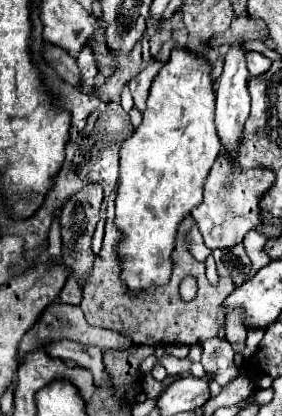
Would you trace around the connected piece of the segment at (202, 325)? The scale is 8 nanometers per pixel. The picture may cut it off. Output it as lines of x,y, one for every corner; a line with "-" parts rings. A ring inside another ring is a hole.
113,194
107,202
107,224
105,224
105,240
103,248
95,258
95,266
89,274
89,280
83,288
83,302
81,310
85,314
85,320
91,326
109,328
125,338
129,338
135,346
147,344
147,346
193,346
201,344
217,334
219,324
223,322
223,300
231,294
235,288
231,278
221,278
219,286
211,286
205,278
205,262
197,262
189,252
189,230
185,230
185,236
177,240
177,248
173,252
173,276
167,286
155,288
141,296
127,294
125,284
119,278
119,262
115,258
115,244
121,240
121,232
113,224
-
185,276
195,276
199,282
197,298
191,302
183,302
179,298
179,282

